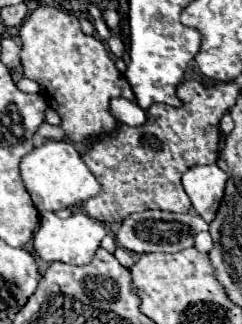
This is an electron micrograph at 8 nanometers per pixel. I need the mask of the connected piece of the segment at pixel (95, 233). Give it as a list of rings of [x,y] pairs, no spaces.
[[[48,212],[48,214],[42,214],[40,228],[34,234],[34,252],[44,262],[66,262],[66,264],[82,266],[94,258],[94,252],[98,250],[104,236],[106,236],[104,224],[100,220],[90,218],[84,212],[78,212],[66,220],[58,218],[54,212]]]

